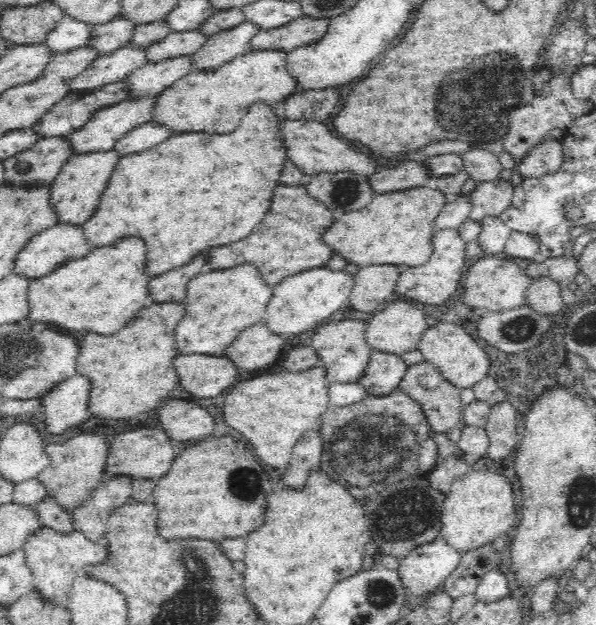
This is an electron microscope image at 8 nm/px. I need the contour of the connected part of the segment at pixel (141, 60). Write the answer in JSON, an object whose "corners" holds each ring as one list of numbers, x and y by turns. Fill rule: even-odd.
{"corners":[[123,45,111,53,98,55,83,73,68,83,68,91,91,92,99,87,124,81,135,69,147,63,145,49]]}

